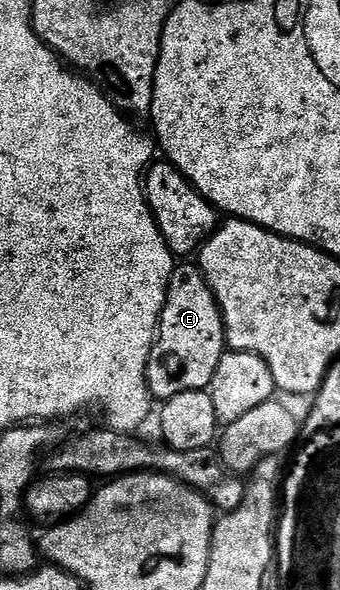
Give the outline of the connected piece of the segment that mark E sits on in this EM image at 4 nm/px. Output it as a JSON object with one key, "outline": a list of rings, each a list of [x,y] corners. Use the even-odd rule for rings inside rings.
{"outline":[[[174,265],[157,341],[145,373],[150,395],[164,400],[179,396],[179,392],[208,390],[215,368],[219,368],[219,360],[226,353],[225,322],[221,319],[221,309],[217,307],[217,297],[201,274],[200,265]]]}

